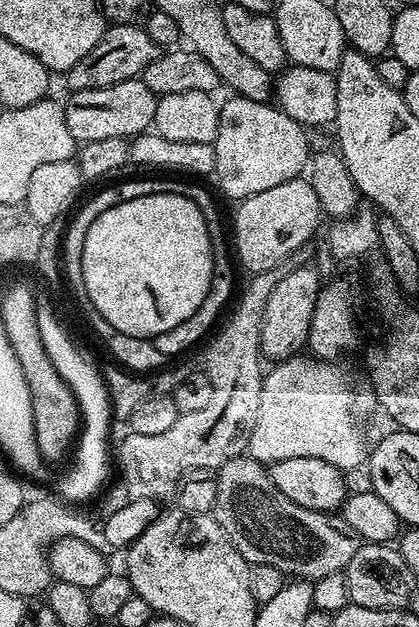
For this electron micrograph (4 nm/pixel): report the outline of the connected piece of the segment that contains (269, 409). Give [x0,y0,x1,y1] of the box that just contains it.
[247,356,379,473]

